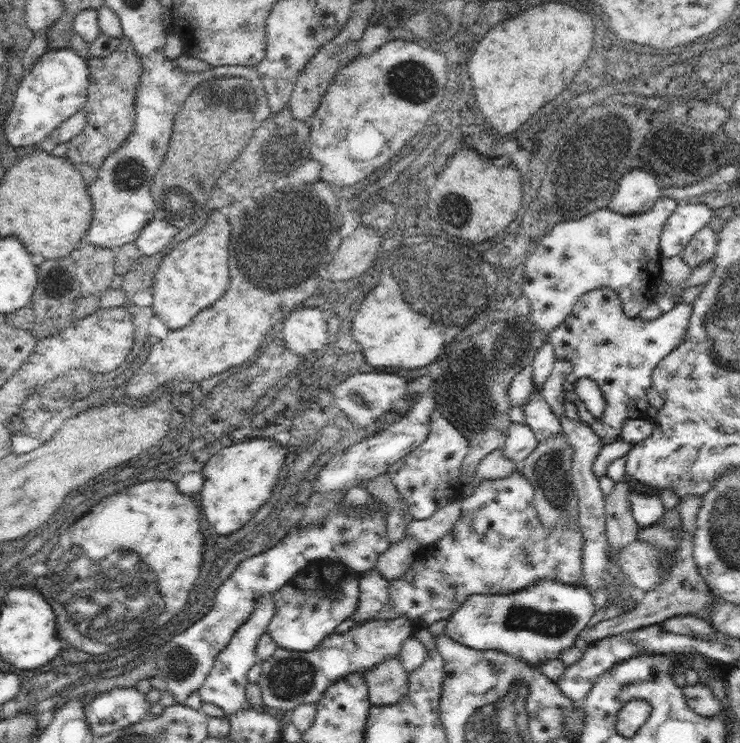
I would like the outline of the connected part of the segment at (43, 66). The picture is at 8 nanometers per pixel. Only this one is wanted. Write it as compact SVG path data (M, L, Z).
M70 47L46 51L30 70L23 73L5 124L6 138L12 148L41 143L62 122L78 113L87 101L89 64Z

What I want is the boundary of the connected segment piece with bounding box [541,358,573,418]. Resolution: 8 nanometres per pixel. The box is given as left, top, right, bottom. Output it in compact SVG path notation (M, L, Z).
M556 359L550 376L541 388L543 399L548 403L558 418L564 416L564 390L563 384L566 380L566 375L572 371L572 364L566 359Z

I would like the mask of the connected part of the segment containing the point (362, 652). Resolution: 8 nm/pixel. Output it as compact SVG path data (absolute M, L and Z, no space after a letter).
M406 615L392 620L374 618L361 624L355 624L346 632L332 633L329 637L324 638L324 641L311 652L298 652L277 647L272 658L261 663L262 674L258 684L263 704L281 711L294 711L294 708L304 703L316 704L332 684L344 680L351 673L370 671L378 663L398 657L402 644L408 637L414 636L414 633L412 633L413 623L413 620Z

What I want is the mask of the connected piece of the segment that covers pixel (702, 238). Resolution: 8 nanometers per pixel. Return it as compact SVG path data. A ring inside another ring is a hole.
M706 226L693 236L690 243L683 248L680 256L690 268L696 268L715 256L718 240L717 228Z

